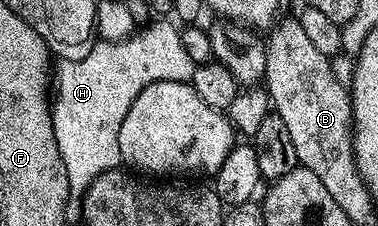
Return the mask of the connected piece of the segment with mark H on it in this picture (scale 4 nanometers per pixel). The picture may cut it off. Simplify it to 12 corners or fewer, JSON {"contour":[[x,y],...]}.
{"contour":[[151,21],[52,71],[70,195],[122,163],[120,125],[156,81],[190,83],[181,30]]}

